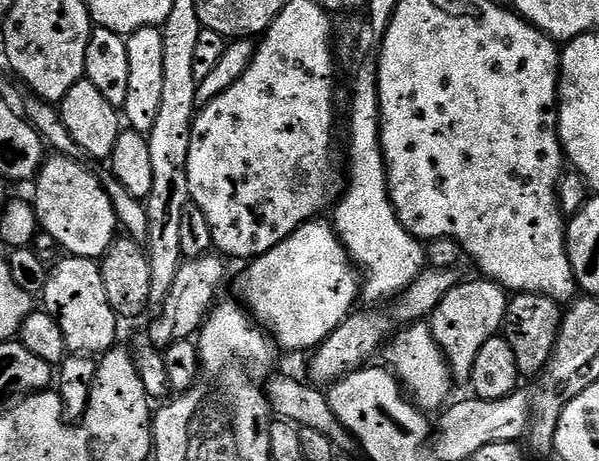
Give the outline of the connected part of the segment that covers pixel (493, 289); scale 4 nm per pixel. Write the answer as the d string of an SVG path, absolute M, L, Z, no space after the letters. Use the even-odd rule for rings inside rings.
M486 278L478 279L467 280L464 284L456 283L443 295L429 317L433 338L456 381L470 381L477 350L485 346L489 338L500 335L507 309L509 296L505 289Z

